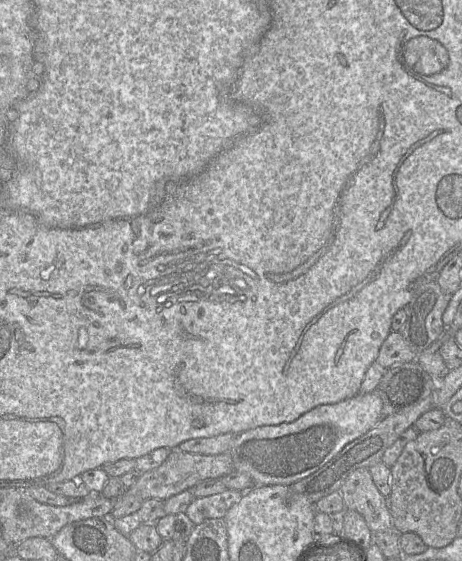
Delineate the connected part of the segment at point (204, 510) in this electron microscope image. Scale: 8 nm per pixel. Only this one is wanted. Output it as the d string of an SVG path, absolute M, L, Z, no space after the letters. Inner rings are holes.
M227 489L222 493L195 498L185 513L195 525L199 525L207 519L223 518L231 506L241 498L242 492Z

